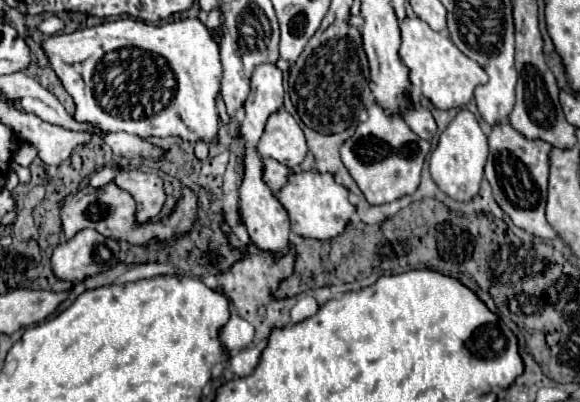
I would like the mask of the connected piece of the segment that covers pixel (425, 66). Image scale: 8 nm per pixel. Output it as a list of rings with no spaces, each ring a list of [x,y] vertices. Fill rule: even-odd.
[[[405,18],[403,22],[399,22],[399,28],[401,28],[399,56],[403,64],[409,66],[411,70],[413,86],[417,86],[421,94],[429,98],[431,104],[439,110],[451,110],[469,104],[475,88],[487,82],[485,70],[477,62],[469,60],[447,34],[433,32],[419,18]]]

